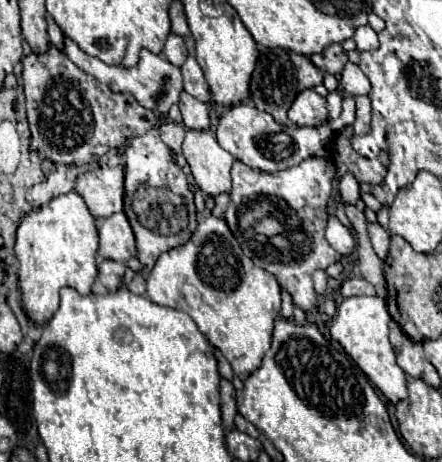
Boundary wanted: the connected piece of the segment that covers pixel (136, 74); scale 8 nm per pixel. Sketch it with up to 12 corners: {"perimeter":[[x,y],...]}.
{"perimeter":[[70,37],[64,53],[112,91],[130,91],[168,115],[182,93],[180,67],[142,49],[132,69],[86,55]]}

